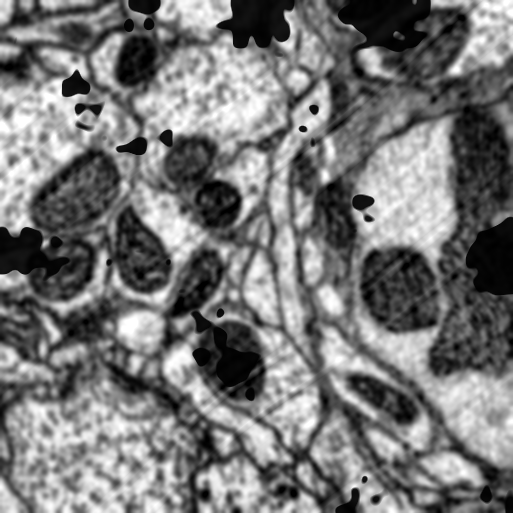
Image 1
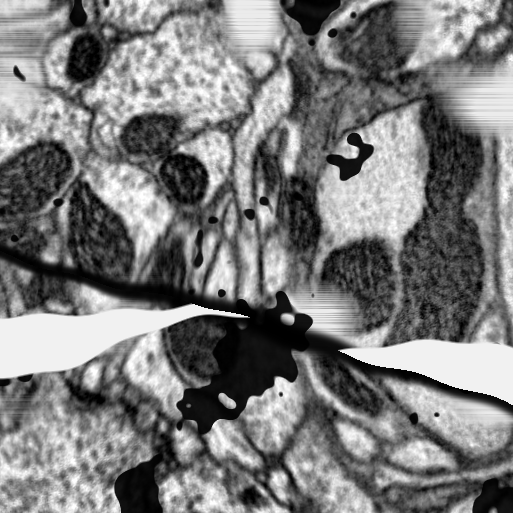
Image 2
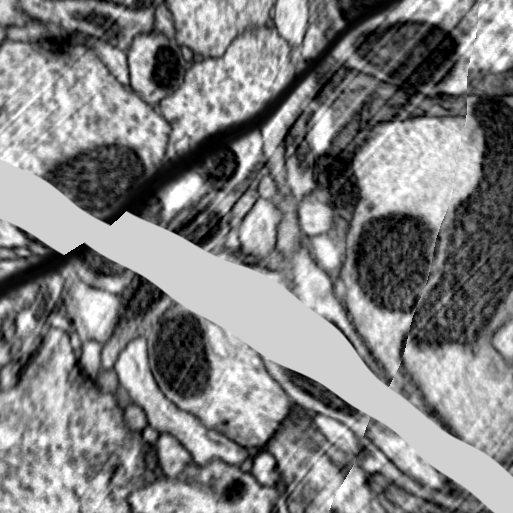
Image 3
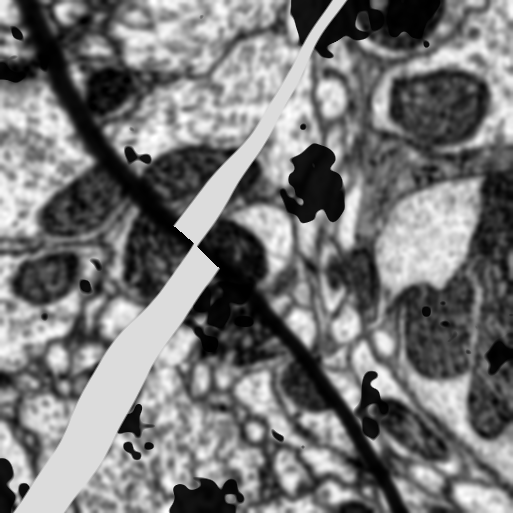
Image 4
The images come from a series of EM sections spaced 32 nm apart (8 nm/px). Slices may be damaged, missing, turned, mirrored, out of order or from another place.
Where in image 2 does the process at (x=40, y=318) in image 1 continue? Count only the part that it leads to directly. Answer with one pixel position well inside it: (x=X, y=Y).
(x=16, y=304)

